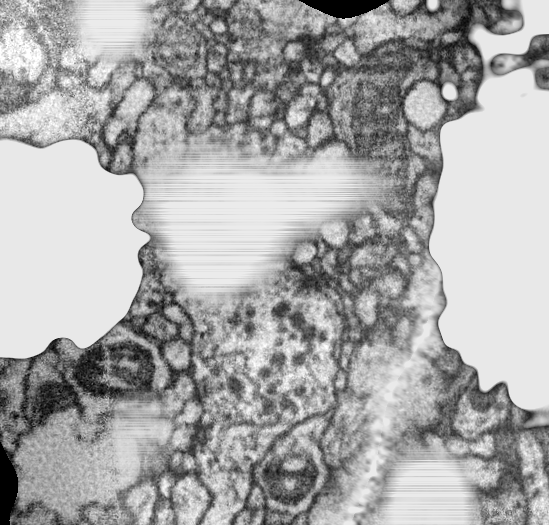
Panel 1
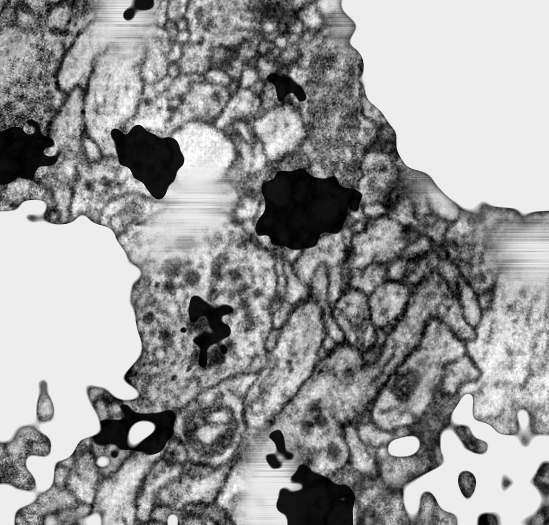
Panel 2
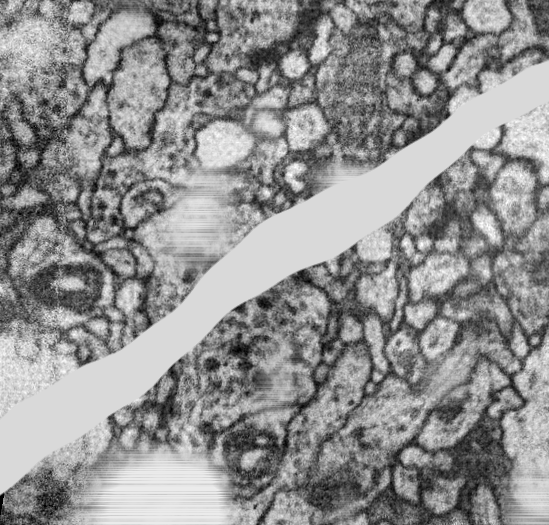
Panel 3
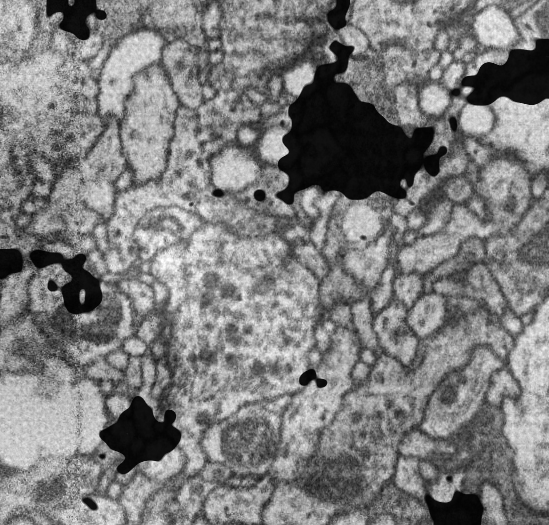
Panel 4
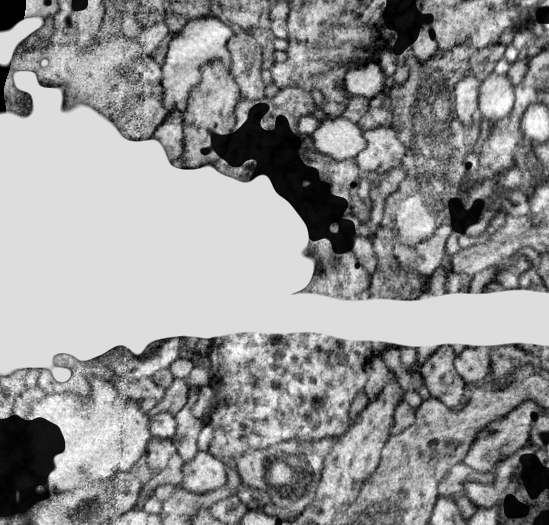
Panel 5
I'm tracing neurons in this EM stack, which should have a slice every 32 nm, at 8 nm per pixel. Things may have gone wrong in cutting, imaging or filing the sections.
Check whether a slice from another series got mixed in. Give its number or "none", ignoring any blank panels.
none

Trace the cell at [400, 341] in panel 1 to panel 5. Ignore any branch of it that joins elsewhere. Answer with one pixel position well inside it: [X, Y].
[426, 258]

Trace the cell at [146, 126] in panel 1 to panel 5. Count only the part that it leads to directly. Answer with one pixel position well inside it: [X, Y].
[210, 116]

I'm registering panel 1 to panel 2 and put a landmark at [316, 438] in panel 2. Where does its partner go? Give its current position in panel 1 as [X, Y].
[398, 450]

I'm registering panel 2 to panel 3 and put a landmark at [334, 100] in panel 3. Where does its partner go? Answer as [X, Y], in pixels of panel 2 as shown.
[308, 107]

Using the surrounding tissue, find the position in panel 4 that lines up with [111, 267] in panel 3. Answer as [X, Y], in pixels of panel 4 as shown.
[130, 297]

